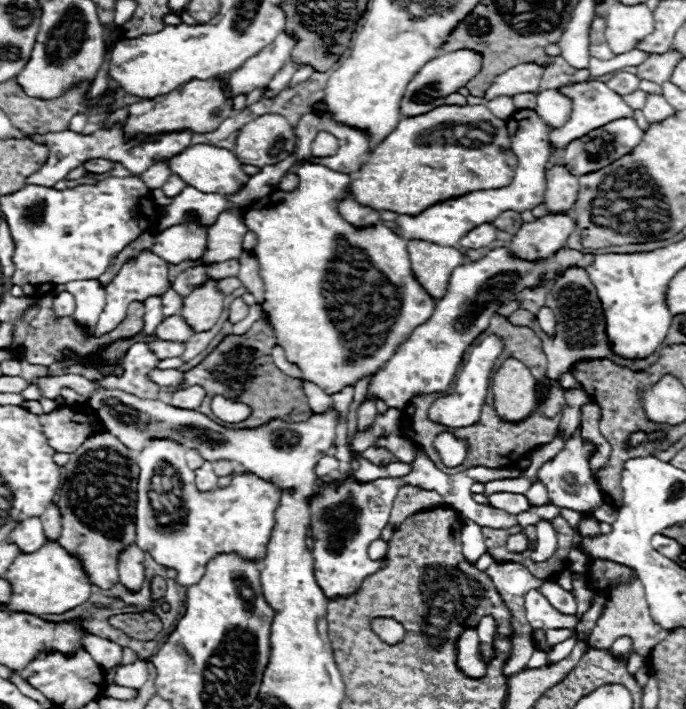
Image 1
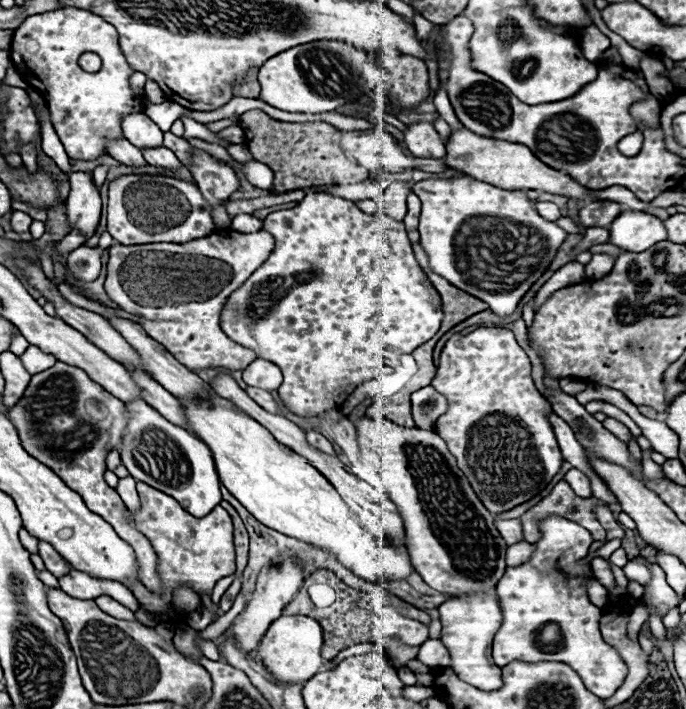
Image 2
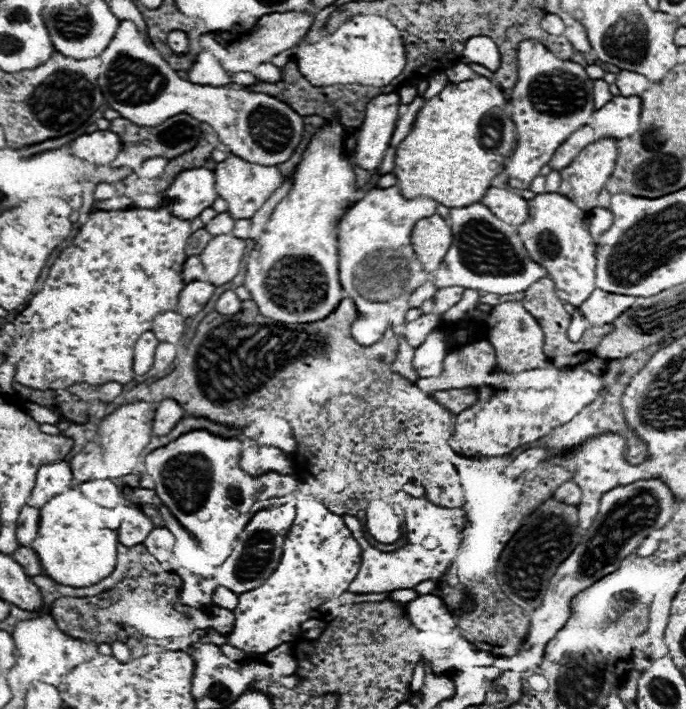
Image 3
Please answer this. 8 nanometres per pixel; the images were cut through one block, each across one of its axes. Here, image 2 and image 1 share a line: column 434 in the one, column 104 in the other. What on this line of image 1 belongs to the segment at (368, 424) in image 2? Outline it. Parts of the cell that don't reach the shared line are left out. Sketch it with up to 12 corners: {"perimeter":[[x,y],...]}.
{"perimeter":[[108,432],[64,466],[58,542],[118,584],[136,542],[136,454]]}

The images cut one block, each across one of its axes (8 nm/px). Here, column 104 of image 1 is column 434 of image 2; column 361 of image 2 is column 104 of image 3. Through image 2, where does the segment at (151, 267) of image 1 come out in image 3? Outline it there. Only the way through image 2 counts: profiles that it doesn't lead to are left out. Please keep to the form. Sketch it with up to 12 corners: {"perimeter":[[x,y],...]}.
{"perimeter":[[90,212],[12,322],[14,382],[134,378],[190,222]]}

